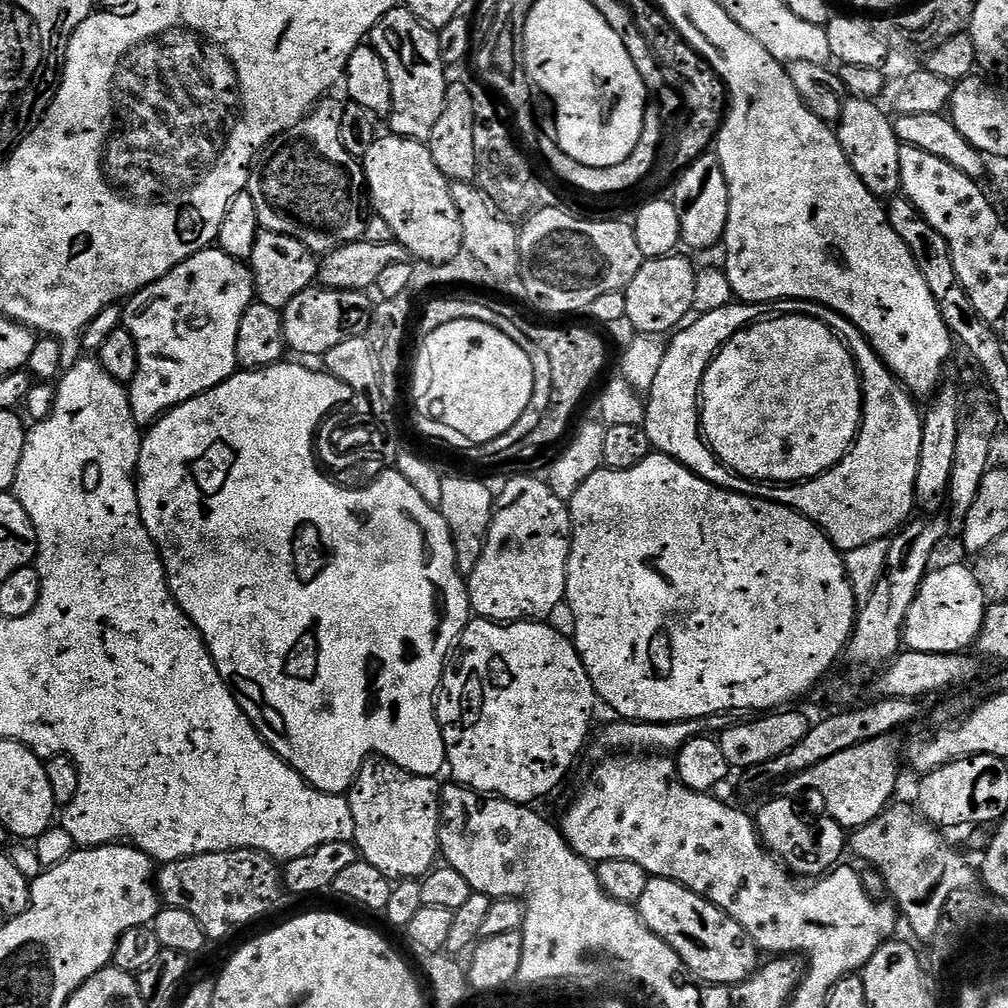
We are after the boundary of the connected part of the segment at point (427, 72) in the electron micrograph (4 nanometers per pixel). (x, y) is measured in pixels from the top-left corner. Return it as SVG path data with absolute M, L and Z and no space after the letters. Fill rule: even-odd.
M401 6L387 12L372 28L370 44L382 58L382 62L386 62L386 74L390 74L391 135L428 141L442 114L442 102L446 102L446 90L450 83L449 77L444 77L446 65L438 50L437 33L414 18L408 7Z

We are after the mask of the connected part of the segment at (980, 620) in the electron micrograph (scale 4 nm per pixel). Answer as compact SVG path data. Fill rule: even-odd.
M948 564L945 568L933 567L925 576L902 633L902 644L909 652L962 652L975 645L984 625L984 600L982 586L975 571L964 564Z

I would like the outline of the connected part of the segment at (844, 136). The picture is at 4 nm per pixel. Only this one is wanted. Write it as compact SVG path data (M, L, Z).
M845 99L844 109L834 131L854 174L877 198L892 198L901 191L900 149L893 117L876 100Z

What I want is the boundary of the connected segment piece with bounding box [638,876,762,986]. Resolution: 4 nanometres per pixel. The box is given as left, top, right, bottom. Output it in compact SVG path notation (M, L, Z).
M661 876L649 879L638 902L638 911L640 923L645 924L649 932L658 934L658 938L678 954L680 963L686 965L697 981L717 986L740 986L761 967L761 953L746 930L742 930L730 914L678 882Z

